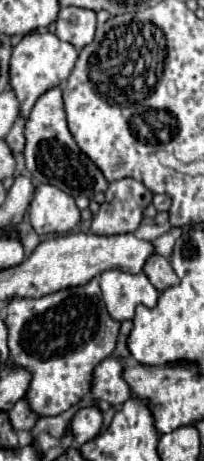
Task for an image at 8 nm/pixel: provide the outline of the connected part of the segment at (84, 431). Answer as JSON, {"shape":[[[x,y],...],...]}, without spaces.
{"shape":[[[82,407],[72,419],[72,433],[78,445],[94,439],[102,427],[102,413],[98,407]]]}

